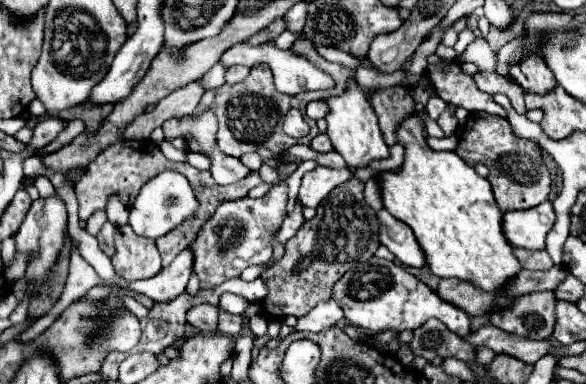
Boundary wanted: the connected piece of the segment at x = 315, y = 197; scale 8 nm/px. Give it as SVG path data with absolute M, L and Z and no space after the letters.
M318 166L312 172L304 174L302 178L302 186L300 186L300 202L302 206L310 206L316 208L336 186L348 182L354 174L350 172L350 168L326 168L326 166Z

